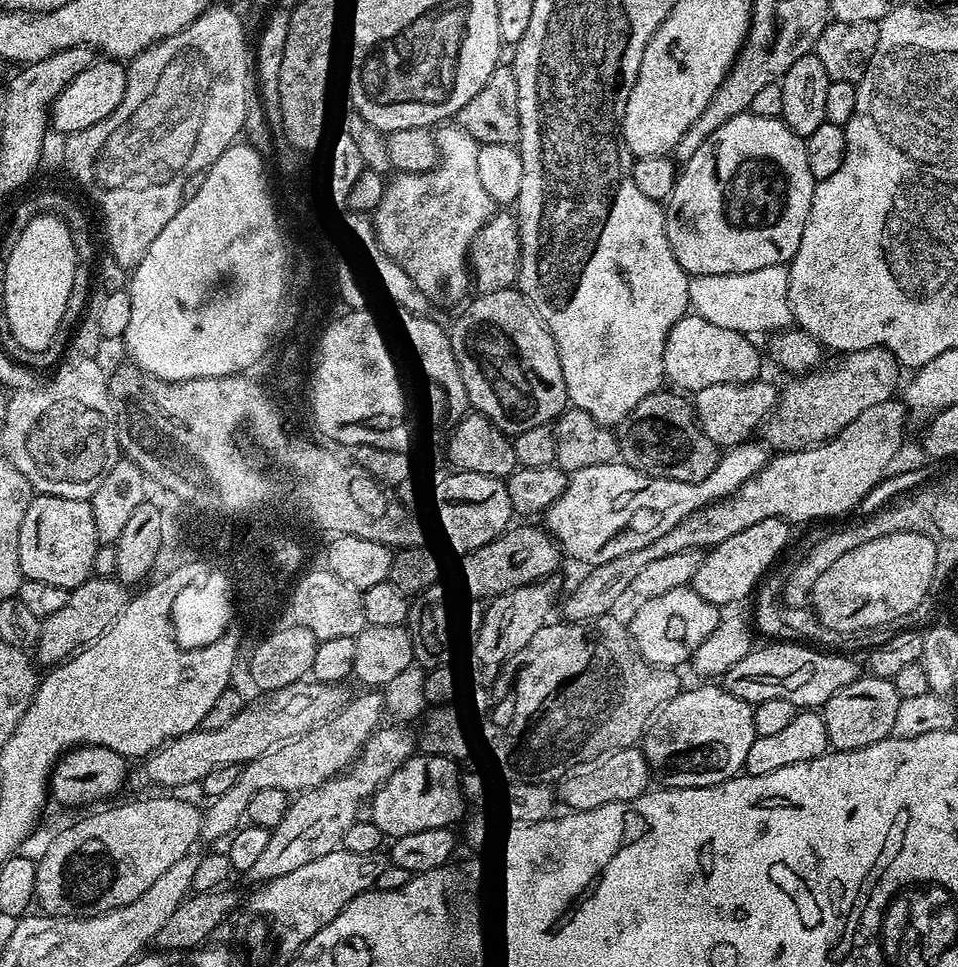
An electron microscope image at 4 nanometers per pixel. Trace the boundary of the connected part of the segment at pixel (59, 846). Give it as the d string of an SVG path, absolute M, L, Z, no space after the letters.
M156 794L160 796L148 796L145 800L128 800L125 804L116 804L113 808L104 808L101 812L92 812L81 820L73 822L69 828L64 828L44 848L44 853L36 860L36 881L34 882L34 904L43 915L46 916L97 916L103 912L109 912L115 908L126 906L126 902L134 902L138 894L142 894L154 884L159 875L170 870L174 862L178 862L187 852L193 851L194 844L200 830L201 809L195 808L188 800L179 800L176 794Z

